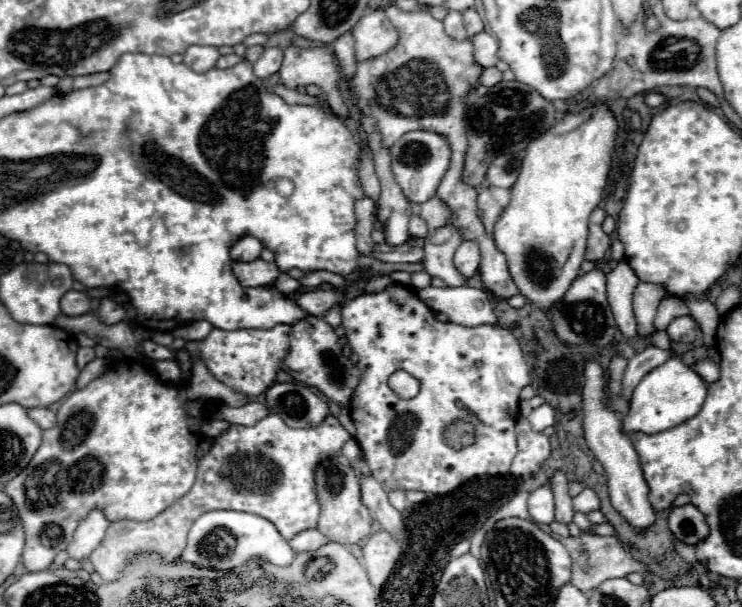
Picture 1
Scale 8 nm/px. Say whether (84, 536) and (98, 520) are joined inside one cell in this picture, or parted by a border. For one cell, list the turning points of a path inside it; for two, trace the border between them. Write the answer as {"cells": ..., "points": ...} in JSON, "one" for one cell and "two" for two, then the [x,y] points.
{"cells":"one","points":[[88,526]]}

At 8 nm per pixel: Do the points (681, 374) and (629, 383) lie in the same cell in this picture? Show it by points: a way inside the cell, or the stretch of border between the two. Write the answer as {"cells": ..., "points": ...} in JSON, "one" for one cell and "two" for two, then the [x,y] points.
{"cells":"two","points":[[630,398],[635,387],[641,382],[641,379],[647,373],[653,371],[653,369],[659,367],[659,365],[663,365],[673,354]]}

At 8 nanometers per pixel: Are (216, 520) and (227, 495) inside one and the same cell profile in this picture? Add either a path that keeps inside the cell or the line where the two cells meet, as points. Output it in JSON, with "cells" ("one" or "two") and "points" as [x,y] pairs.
{"cells":"two","points":[[179,560],[187,544],[187,535],[193,523],[203,513],[214,510],[235,510],[264,517],[271,521],[277,528],[277,531],[289,542]]}

